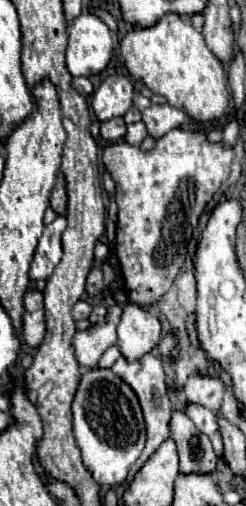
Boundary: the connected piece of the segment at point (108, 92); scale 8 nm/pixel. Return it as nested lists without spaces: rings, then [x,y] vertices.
[[[107,76],[91,96],[95,116],[105,122],[115,116],[125,116],[133,104],[133,84],[125,76]]]

